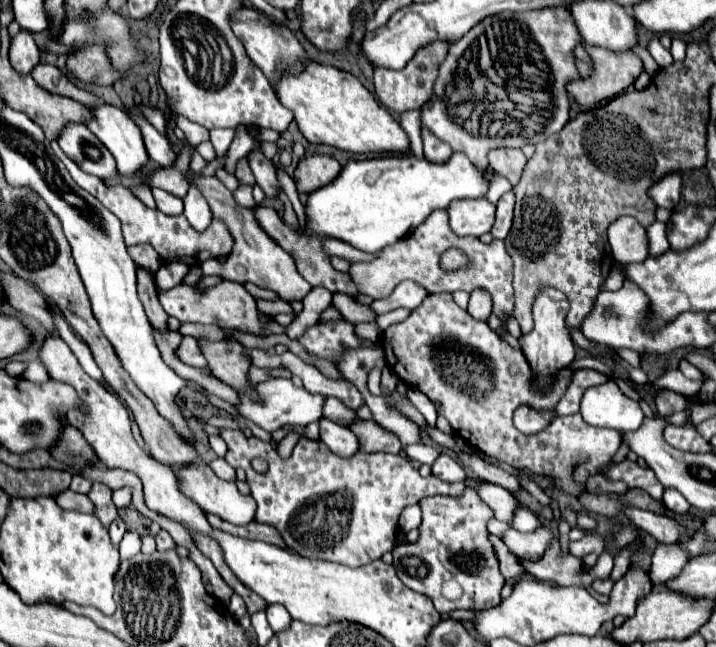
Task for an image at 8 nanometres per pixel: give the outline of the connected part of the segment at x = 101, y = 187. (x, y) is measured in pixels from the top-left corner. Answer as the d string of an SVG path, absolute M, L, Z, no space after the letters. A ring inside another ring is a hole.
M52 142L52 150L64 162L64 166L68 168L74 182L80 188L84 188L86 192L90 192L94 198L98 198L122 222L122 232L124 232L126 246L150 244L150 246L154 246L154 250L160 254L160 258L164 262L184 262L188 266L196 266L196 262L202 264L208 258L220 258L220 256L230 254L230 250L234 246L234 238L232 238L228 226L222 220L214 220L208 230L196 232L184 216L168 216L168 214L162 214L160 210L152 210L152 208L144 206L128 188L124 188L124 186L106 186L98 176L82 172L64 152L60 152L56 142Z

